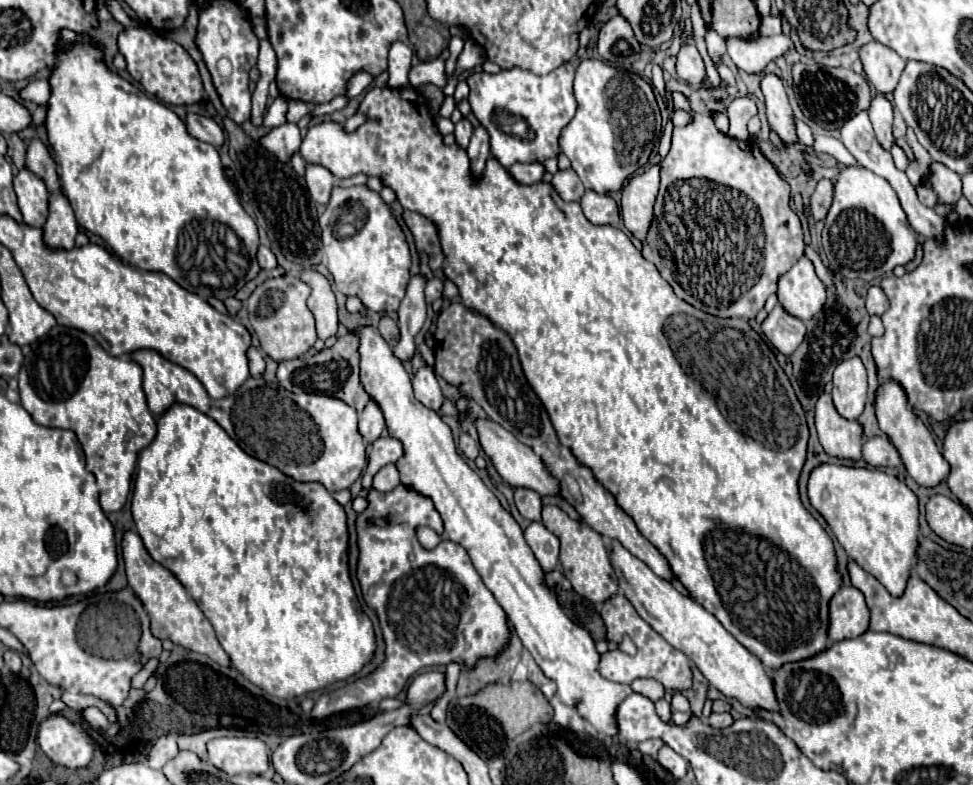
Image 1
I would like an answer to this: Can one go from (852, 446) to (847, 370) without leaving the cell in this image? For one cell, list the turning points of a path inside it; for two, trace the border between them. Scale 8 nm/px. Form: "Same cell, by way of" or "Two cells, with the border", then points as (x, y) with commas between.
Two cells, with the border (831, 394), (834, 405), (836, 406), (838, 413), (842, 415), (842, 417), (851, 420), (858, 420)

